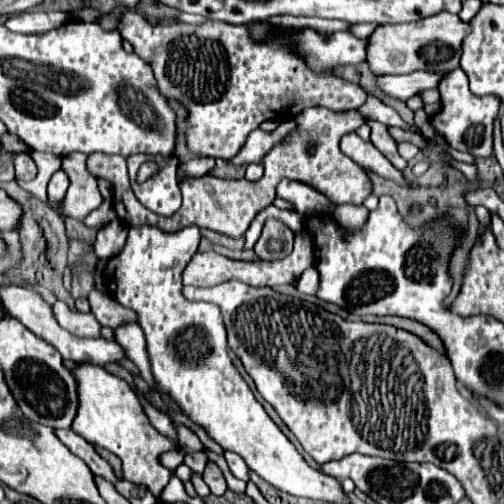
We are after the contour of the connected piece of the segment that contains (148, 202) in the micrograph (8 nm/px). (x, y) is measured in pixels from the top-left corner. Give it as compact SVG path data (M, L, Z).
M135 154L135 156L127 158L133 192L135 192L137 200L151 212L155 212L159 216L173 216L181 208L179 184L171 182L171 178L175 176L179 158L155 158L161 164L159 174L143 184L137 184L137 180L135 180L137 170L145 160L151 160L151 158L143 158L143 154Z

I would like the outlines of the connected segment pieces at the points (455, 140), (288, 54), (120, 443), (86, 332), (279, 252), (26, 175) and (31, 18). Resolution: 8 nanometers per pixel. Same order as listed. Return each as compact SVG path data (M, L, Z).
M461 68L447 72L447 78L443 78L443 82L439 84L439 92L441 92L443 108L439 114L431 118L437 132L447 140L447 144L457 148L459 152L469 152L471 156L481 156L481 158L491 156L493 128L495 128L495 118L499 114L501 100L497 96L475 96L469 90L467 74Z
M125 12L117 32L131 42L135 54L153 66L161 94L187 106L189 148L205 156L231 160L249 132L265 120L285 122L311 106L351 110L361 108L367 100L367 92L359 84L335 78L333 70L313 72L295 50L295 40L255 42L247 26L227 26L213 20L199 26L181 22L151 26L139 14Z
M91 364L77 366L73 370L73 374L77 380L79 408L77 408L77 416L71 424L71 428L79 436L83 436L87 442L97 444L97 446L117 454L123 462L125 480L129 480L133 484L145 484L151 490L151 494L159 500L161 490L169 484L171 472L159 464L157 456L175 448L177 444L173 440L165 438L163 434L159 434L151 426L147 414L143 412L139 398L135 398L135 392L127 380L123 380L107 370L99 370L99 366L91 366Z
M59 300L51 308L53 308L55 320L59 322L59 326L65 330L71 330L71 334L81 336L81 338L97 338L99 336L101 324L95 320L95 316L91 312L89 314L71 312L67 308L67 304L59 302Z
M267 218L263 232L255 244L255 254L261 260L281 260L293 250L293 232L277 218Z
M17 154L15 172L17 172L17 180L33 180L37 176L37 166L29 154Z
M21 12L9 16L5 26L19 34L43 34L55 26L61 26L69 14L65 12Z

